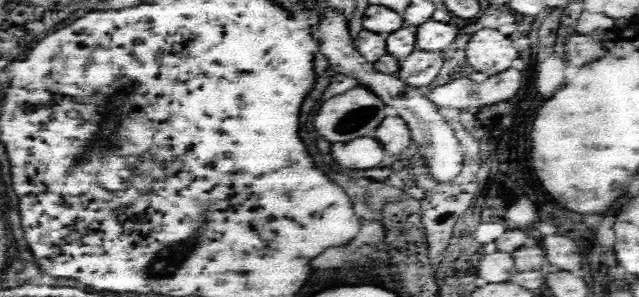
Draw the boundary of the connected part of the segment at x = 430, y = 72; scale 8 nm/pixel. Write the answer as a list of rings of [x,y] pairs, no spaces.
[[[414,51],[404,61],[400,61],[398,77],[404,85],[414,89],[426,89],[438,75],[444,63],[442,53],[428,53],[428,51]]]

